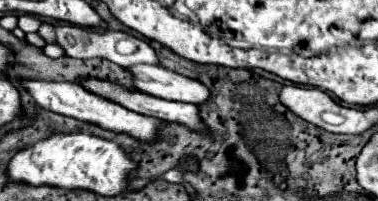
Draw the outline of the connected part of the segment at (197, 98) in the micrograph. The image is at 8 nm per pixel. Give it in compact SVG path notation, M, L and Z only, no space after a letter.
M139 64L125 68L131 78L133 86L139 92L163 98L163 100L177 100L177 102L191 102L199 104L209 98L209 90L191 78L185 78L177 72L171 72L163 66L151 66L151 64Z

